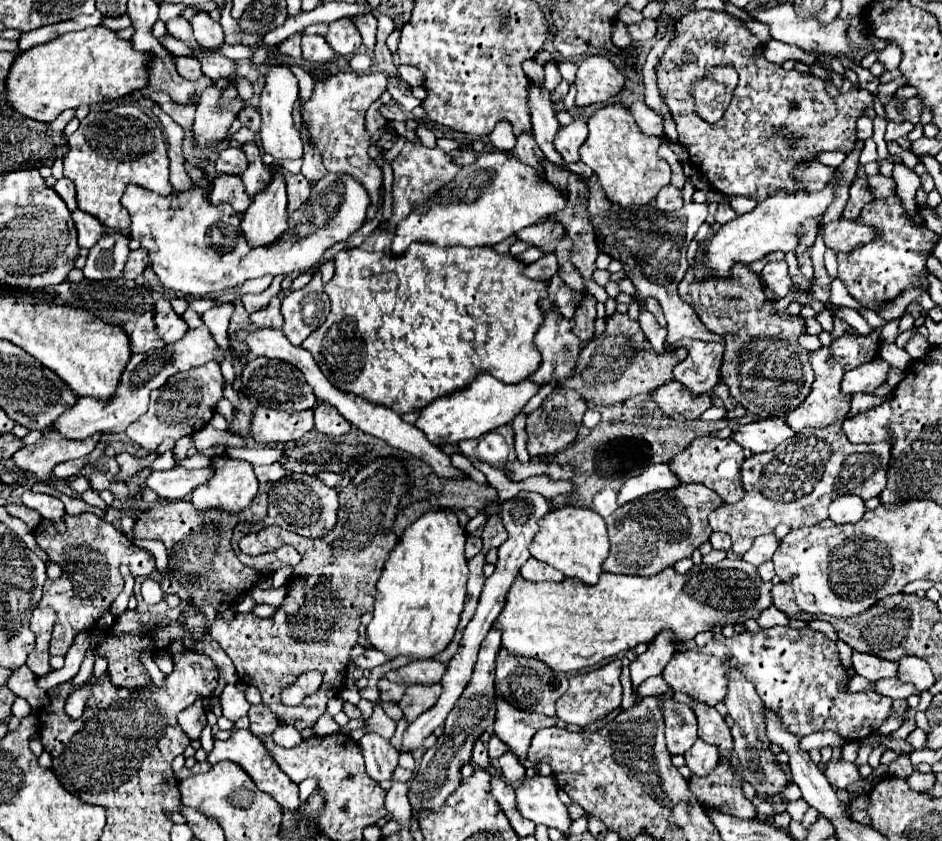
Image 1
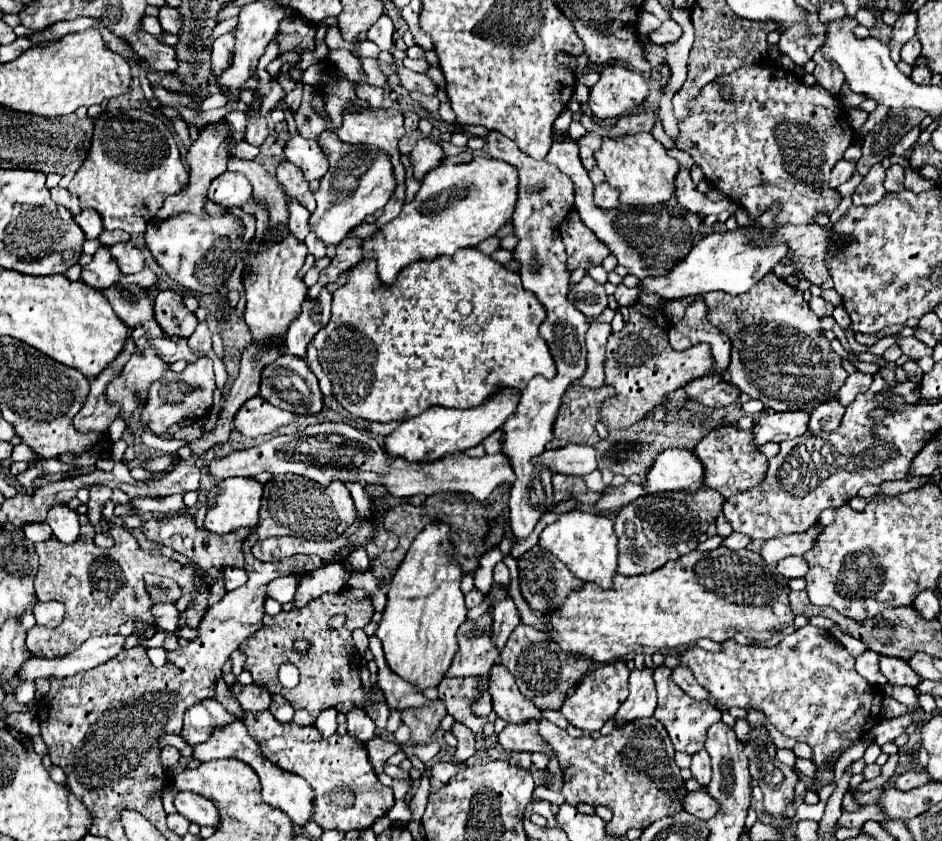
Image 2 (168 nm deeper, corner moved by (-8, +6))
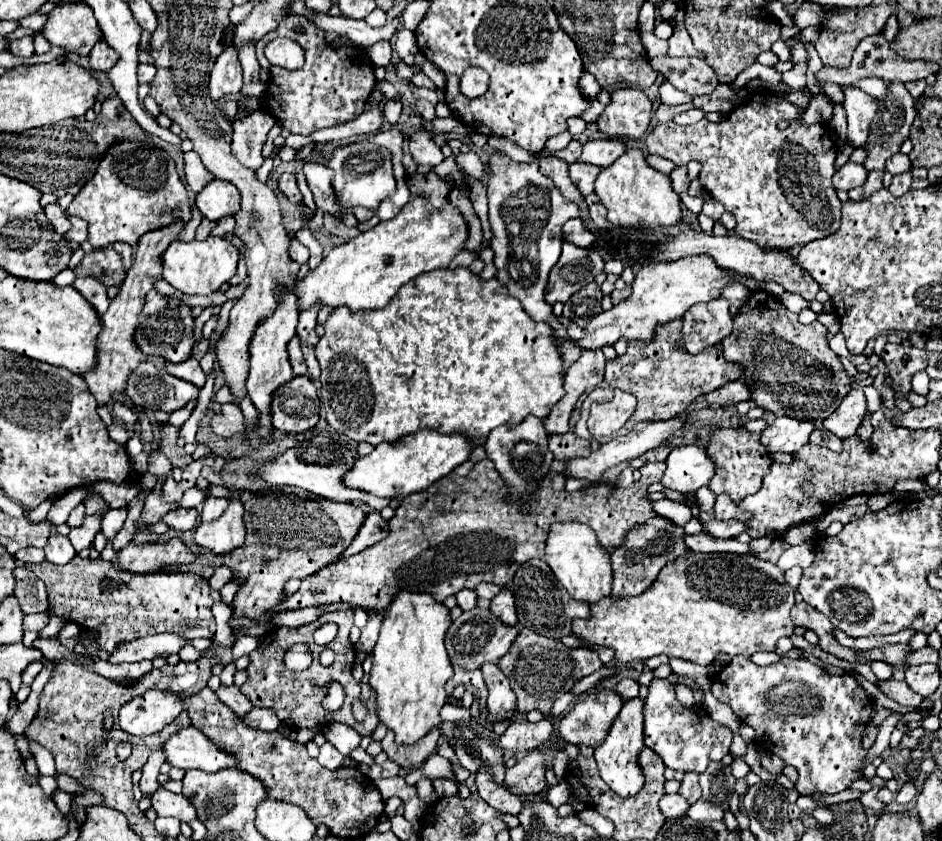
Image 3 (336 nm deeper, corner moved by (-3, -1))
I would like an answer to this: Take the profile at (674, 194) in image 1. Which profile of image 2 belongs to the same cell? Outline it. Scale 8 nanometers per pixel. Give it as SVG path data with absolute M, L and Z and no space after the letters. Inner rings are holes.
M680 169L678 177L676 177L676 199L682 207L686 207L692 213L698 213L702 217L708 215L720 215L722 211L734 213L738 205L734 205L734 201L730 199L722 199L722 201L710 201L704 193L696 191L692 179L690 179L690 171L688 169Z

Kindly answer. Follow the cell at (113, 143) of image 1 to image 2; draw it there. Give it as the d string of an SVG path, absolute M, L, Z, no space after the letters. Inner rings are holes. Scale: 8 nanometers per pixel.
M106 109L94 119L94 137L90 147L90 157L84 161L82 171L78 171L68 187L70 193L78 195L80 207L94 209L102 217L102 227L106 231L126 231L138 235L146 231L148 221L156 215L168 195L180 193L188 185L188 171L180 159L180 151L172 131L166 127L162 117L140 111L140 109Z

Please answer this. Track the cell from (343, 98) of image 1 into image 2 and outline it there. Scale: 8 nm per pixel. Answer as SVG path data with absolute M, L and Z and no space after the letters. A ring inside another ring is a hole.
M366 109L366 111L356 111L356 113L346 113L344 115L344 123L342 127L336 131L336 135L340 137L340 141L344 143L362 143L362 145L378 145L380 149L384 149L388 155L390 155L390 161L394 165L394 177L398 181L398 191L392 195L390 199L390 205L388 207L402 207L404 205L404 191L406 191L406 171L404 171L404 165L400 163L400 151L398 151L398 141L402 139L404 135L404 115L394 111L394 109ZM402 189L402 193L400 193ZM394 203L394 205L392 205ZM402 203L402 205L400 205Z

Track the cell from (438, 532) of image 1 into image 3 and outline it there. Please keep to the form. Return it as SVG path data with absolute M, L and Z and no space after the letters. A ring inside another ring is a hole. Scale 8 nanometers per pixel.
M397 592L393 598L393 604L385 610L379 640L373 650L373 668L369 684L377 692L377 710L379 720L395 732L395 740L399 744L413 744L421 736L425 736L433 726L441 724L439 710L445 702L451 702L451 698L445 692L445 682L453 676L453 666L445 650L445 634L451 624L451 610L433 600L433 596L425 596L425 592Z

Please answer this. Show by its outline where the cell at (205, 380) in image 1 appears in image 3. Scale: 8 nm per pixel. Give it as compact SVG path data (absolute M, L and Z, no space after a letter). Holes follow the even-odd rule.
M141 362L127 380L127 394L145 410L175 412L199 396L197 386L177 380L153 362Z

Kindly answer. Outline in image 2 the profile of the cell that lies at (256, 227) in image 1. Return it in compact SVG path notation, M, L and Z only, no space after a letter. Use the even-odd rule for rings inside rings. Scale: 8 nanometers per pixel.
M290 231L286 233L286 241L282 241L282 245L274 245L270 253L266 253L266 241L260 245L260 249L254 255L248 251L246 267L250 267L250 271L244 271L244 287L246 287L244 321L250 327L252 343L256 347L260 349L276 347L282 351L286 331L290 323L300 315L302 303L308 293L308 287L298 275L306 255L308 255L306 245L298 241Z

